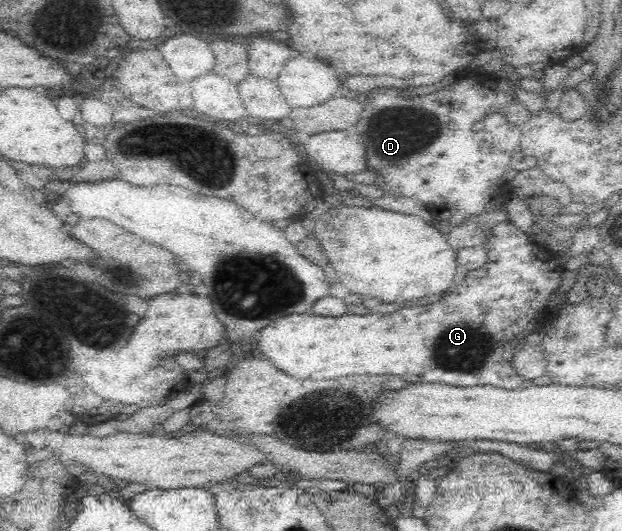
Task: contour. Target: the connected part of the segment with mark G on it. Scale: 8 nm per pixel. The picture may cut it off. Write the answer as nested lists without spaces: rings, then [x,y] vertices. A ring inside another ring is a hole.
[[[508,219],[490,229],[490,237],[483,247],[486,265],[465,273],[464,283],[454,287],[442,301],[400,309],[390,317],[290,315],[260,331],[258,349],[280,371],[298,379],[334,381],[362,375],[364,371],[370,375],[392,373],[412,383],[523,387],[527,382],[512,368],[512,357],[526,336],[537,331],[538,319],[558,293],[562,263],[547,246],[530,238]],[[358,365],[364,369],[358,369]]]

